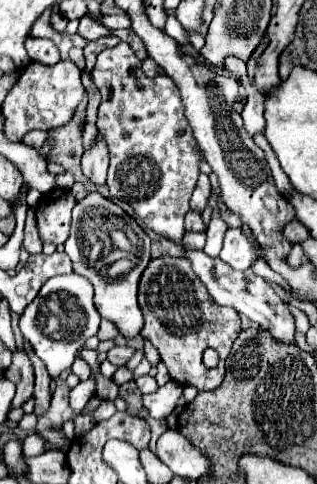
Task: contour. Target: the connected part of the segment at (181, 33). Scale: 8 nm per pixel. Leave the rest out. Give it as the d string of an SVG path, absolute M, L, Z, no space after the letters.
M167 16L167 21L164 30L166 30L166 33L170 35L173 39L177 40L178 42L186 43L187 40L187 34L185 29L183 29L181 24L174 16Z

